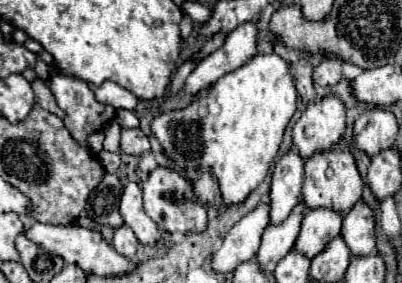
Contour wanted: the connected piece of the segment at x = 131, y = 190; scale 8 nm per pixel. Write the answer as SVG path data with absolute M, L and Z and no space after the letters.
M137 182L125 184L121 202L119 202L119 212L125 220L125 224L135 232L135 236L141 244L157 244L159 242L159 228L143 210L141 188Z

